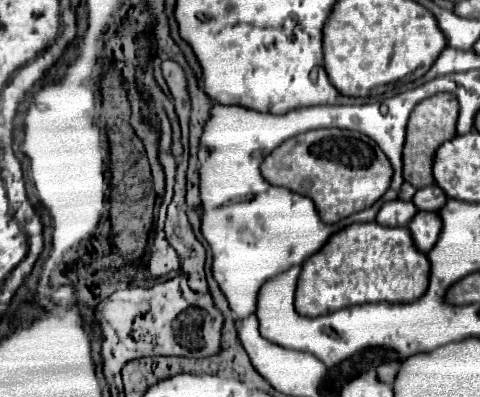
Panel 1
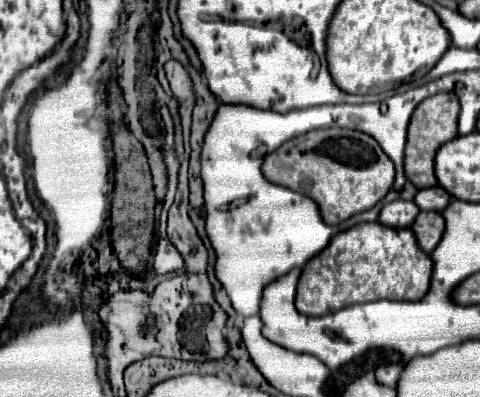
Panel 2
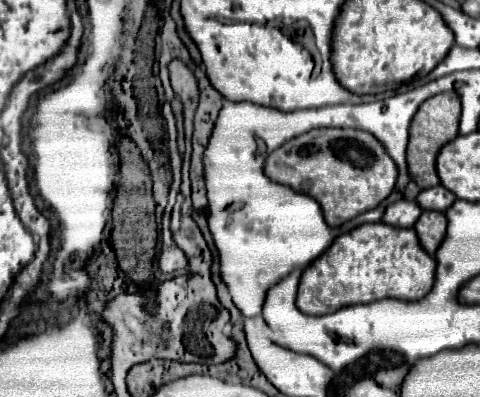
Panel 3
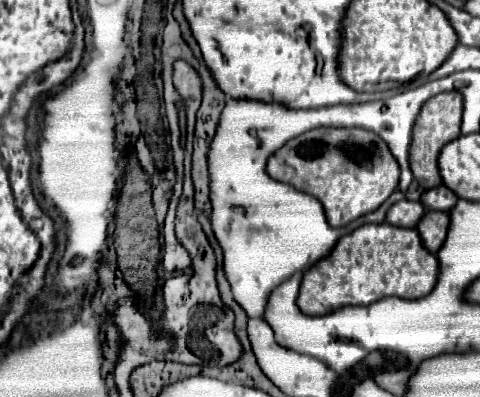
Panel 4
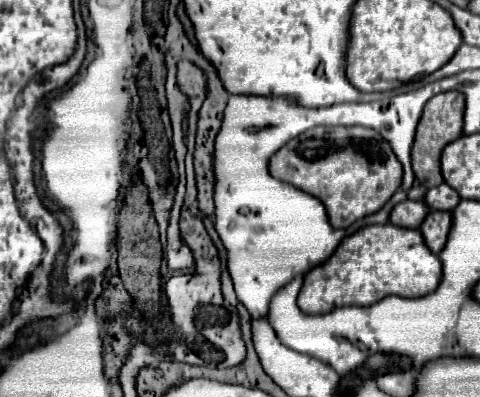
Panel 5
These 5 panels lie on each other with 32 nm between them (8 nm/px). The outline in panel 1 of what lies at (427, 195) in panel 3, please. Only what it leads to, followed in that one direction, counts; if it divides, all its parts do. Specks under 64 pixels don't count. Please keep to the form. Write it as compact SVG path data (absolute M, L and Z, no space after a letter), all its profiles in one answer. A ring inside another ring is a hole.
M426 186L426 188L420 188L412 202L416 204L418 210L432 210L432 212L438 212L446 202L448 202L448 196L444 190L440 190L438 186Z

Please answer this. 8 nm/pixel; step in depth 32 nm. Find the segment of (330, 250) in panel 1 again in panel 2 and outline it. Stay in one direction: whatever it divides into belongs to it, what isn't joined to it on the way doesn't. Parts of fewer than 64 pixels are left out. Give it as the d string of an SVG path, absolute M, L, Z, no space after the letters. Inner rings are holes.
M380 222L358 224L334 236L332 244L304 266L296 308L306 316L324 316L352 304L374 300L420 300L430 290L432 260L420 250L410 228L388 228Z

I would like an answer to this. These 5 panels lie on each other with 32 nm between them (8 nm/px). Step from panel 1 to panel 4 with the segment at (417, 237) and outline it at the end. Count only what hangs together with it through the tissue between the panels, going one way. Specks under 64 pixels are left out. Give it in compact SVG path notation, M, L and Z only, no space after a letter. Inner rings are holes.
M426 210L426 214L422 216L420 224L418 224L418 232L420 238L424 240L424 246L436 254L448 234L448 226L450 226L450 216L448 212L436 212L436 210Z

